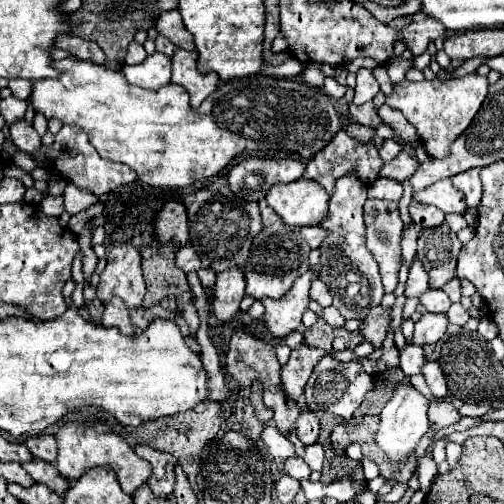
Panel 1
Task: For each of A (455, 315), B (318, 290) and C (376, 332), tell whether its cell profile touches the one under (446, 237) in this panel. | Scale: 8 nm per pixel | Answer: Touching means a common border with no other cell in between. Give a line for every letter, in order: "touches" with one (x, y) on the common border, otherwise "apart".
A: apart
B: apart
C: apart

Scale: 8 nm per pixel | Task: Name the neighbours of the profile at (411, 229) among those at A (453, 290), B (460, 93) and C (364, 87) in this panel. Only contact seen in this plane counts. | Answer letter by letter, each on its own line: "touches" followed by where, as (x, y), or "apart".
A: apart
B: apart
C: apart

